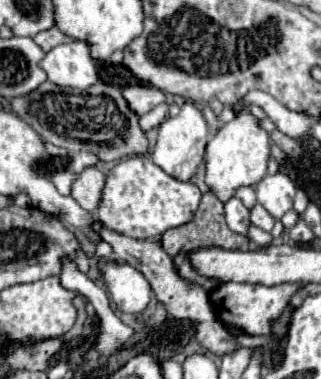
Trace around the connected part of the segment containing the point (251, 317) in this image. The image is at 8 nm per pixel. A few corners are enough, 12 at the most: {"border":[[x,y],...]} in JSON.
{"border":[[224,282],[210,304],[224,324],[272,334],[298,284]]}

